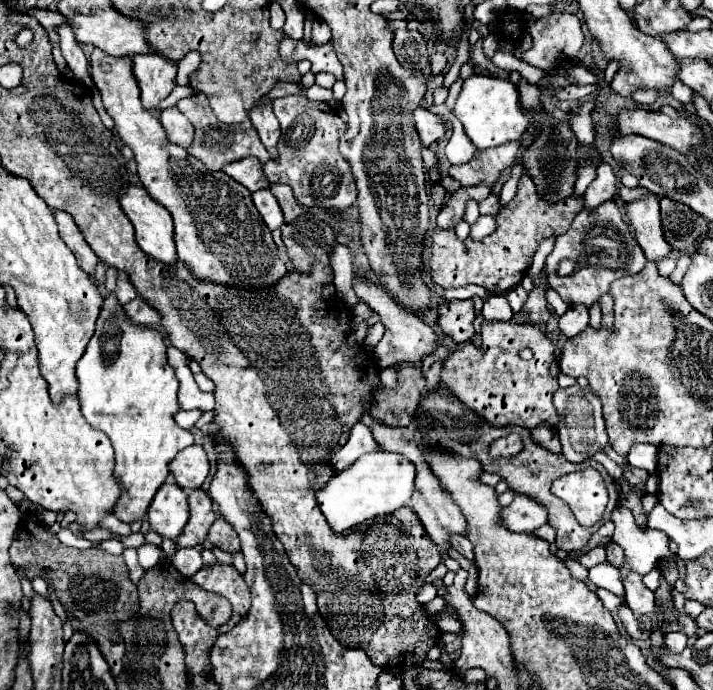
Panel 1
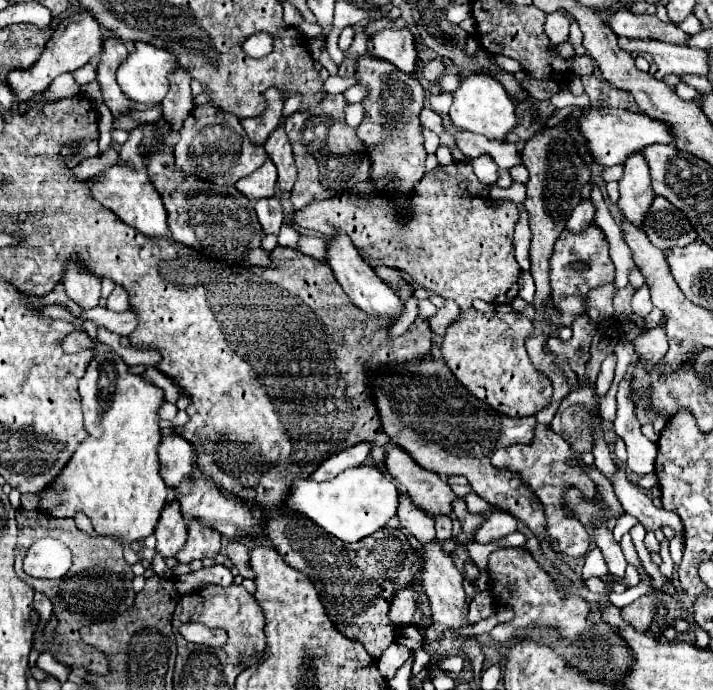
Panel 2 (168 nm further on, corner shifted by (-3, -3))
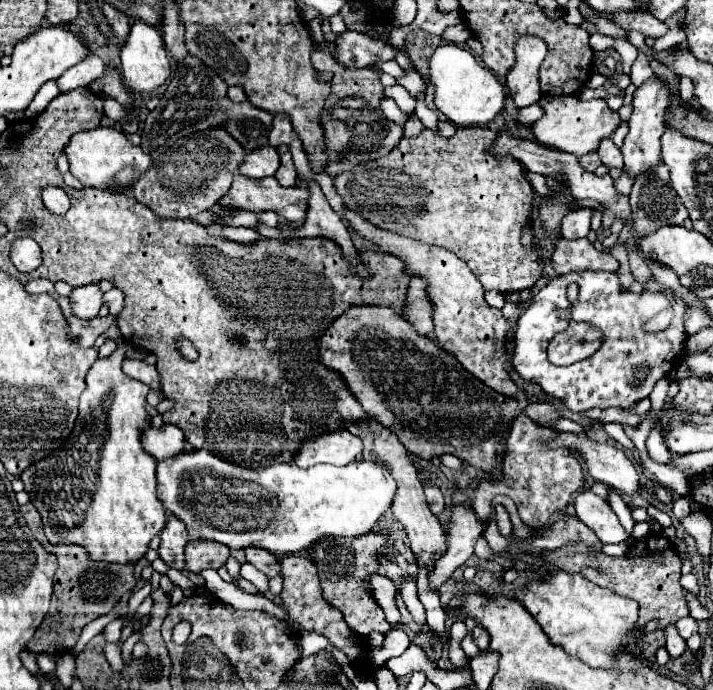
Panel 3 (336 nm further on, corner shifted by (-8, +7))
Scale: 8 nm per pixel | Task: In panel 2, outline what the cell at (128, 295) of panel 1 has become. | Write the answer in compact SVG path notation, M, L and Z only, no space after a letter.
M115 286L115 290L107 298L107 308L113 310L113 312L125 312L127 308L131 308L129 306L129 296L127 296L123 286Z

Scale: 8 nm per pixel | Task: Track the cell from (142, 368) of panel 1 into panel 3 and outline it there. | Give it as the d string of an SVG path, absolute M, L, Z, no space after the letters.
M122 352L96 360L86 374L86 390L80 396L80 414L70 438L58 452L54 450L56 456L50 454L20 474L26 486L24 490L30 494L30 500L42 516L46 538L52 544L82 544L92 558L106 562L136 562L146 554L150 540L166 524L166 510L156 494L156 458L142 448L142 434L150 428L150 416L146 412L150 386L126 376L122 360Z

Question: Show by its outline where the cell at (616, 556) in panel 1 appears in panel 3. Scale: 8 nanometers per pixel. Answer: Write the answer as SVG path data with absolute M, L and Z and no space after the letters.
M584 490L576 496L576 516L604 542L604 540L626 540L630 538L620 526L612 508L596 496L592 490Z

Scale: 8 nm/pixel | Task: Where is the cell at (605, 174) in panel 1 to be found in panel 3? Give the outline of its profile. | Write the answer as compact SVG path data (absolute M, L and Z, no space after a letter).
M578 208L578 210L568 212L562 220L562 238L572 240L572 238L588 236L588 232L592 230L590 222L592 222L592 210L590 208Z

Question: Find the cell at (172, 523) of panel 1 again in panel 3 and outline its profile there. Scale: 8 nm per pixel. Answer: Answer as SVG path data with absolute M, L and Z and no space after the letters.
M168 514L168 522L164 530L160 532L160 538L162 538L160 548L158 548L160 558L168 566L182 570L184 568L184 546L190 540L184 522L180 522L180 518L176 518L174 514Z

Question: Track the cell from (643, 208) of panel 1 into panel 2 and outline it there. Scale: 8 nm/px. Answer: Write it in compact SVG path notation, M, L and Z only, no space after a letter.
M633 152L623 162L623 176L619 180L619 210L627 220L631 220L637 228L641 228L643 218L651 206L651 200L655 198L655 192L651 188L651 176L647 162L643 160L641 152Z

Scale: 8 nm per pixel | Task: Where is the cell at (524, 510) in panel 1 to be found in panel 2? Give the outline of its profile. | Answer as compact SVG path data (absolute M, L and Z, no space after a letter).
M499 512L499 514L493 514L477 532L475 532L475 542L479 544L489 544L489 542L495 542L511 532L517 530L517 520L507 514L507 512Z

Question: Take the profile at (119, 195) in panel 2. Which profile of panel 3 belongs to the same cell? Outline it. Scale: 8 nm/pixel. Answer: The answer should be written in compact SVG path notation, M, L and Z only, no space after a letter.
M100 126L100 128L94 128L94 130L74 134L64 152L70 160L70 172L84 186L92 186L92 188L104 188L104 186L110 184L110 186L116 186L122 192L130 192L132 184L130 186L120 186L116 182L116 174L124 168L132 168L134 176L142 176L154 166L152 158L148 154L144 154L140 146L128 142L126 134L122 134L122 130L112 128L112 126Z

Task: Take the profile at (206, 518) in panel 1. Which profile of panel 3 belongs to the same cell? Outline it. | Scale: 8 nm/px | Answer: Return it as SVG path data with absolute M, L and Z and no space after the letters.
M194 540L188 542L184 558L186 566L192 572L200 572L204 568L220 568L230 556L230 548L218 542L208 542L208 540Z

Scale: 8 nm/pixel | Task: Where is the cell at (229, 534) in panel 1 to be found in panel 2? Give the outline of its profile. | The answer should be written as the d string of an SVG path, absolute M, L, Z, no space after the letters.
M241 540L227 542L227 558L235 564L235 568L243 578L251 578L251 580L255 578L255 572L251 572L251 566L249 566L249 550L245 542Z

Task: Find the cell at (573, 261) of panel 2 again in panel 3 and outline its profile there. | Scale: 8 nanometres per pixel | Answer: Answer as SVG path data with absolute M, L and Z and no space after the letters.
M558 238L550 262L556 274L570 274L578 270L618 270L618 260L610 254L598 252L588 238Z

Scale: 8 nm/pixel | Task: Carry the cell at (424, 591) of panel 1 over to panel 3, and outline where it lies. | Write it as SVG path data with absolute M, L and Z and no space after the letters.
M376 576L366 582L366 586L372 590L376 602L380 602L380 608L384 610L386 618L390 624L398 624L400 620L400 610L398 610L398 586L386 578L386 576Z

